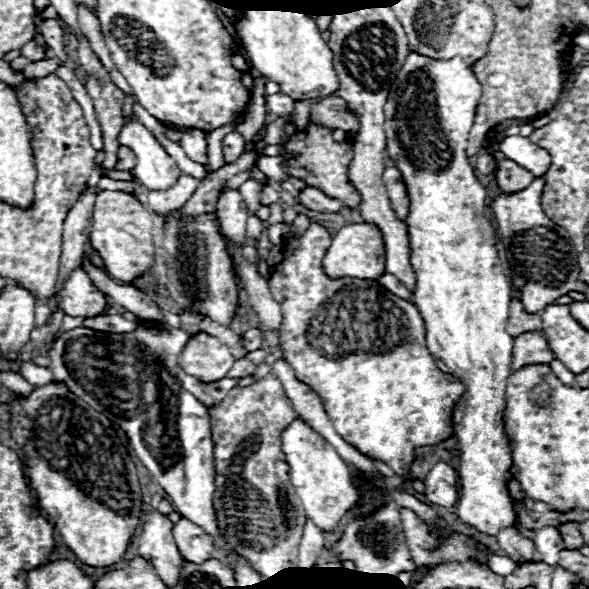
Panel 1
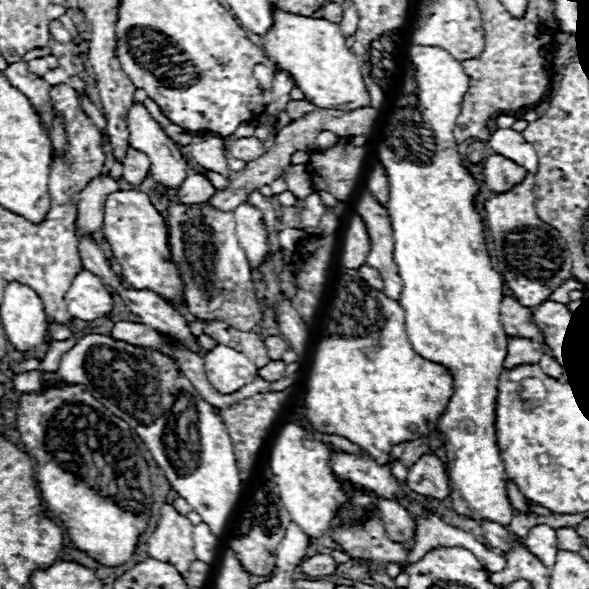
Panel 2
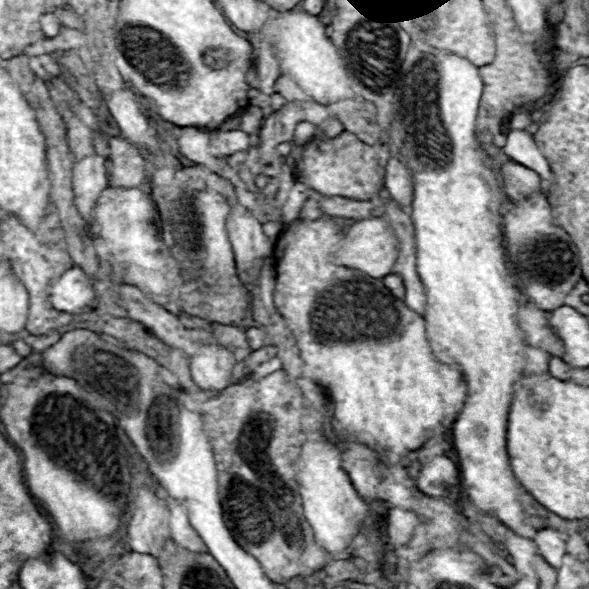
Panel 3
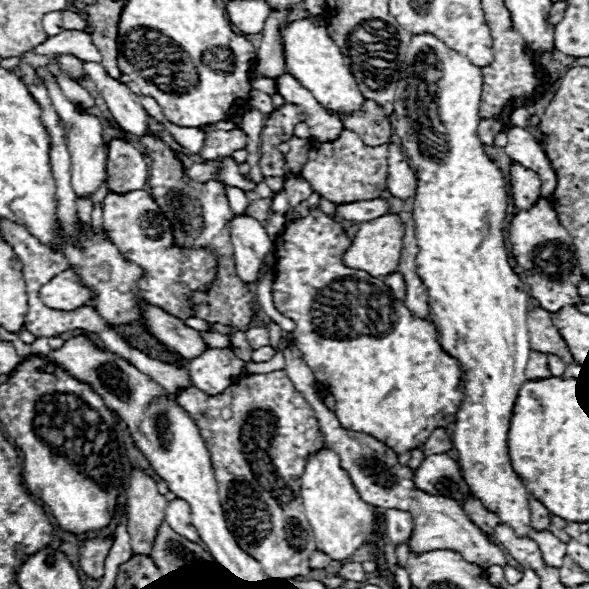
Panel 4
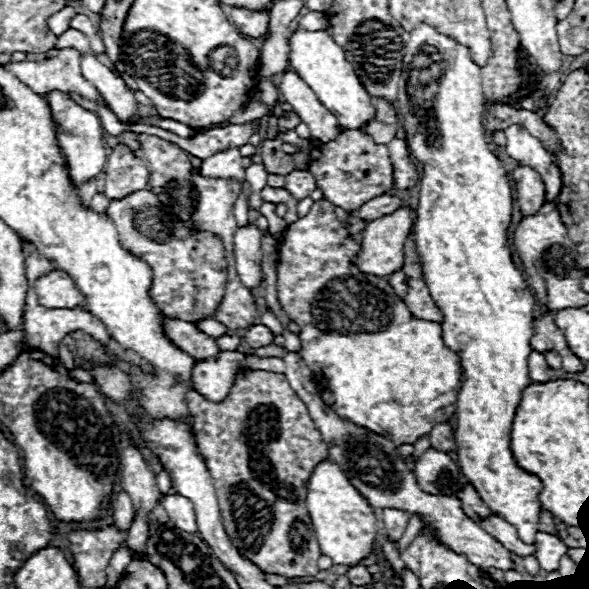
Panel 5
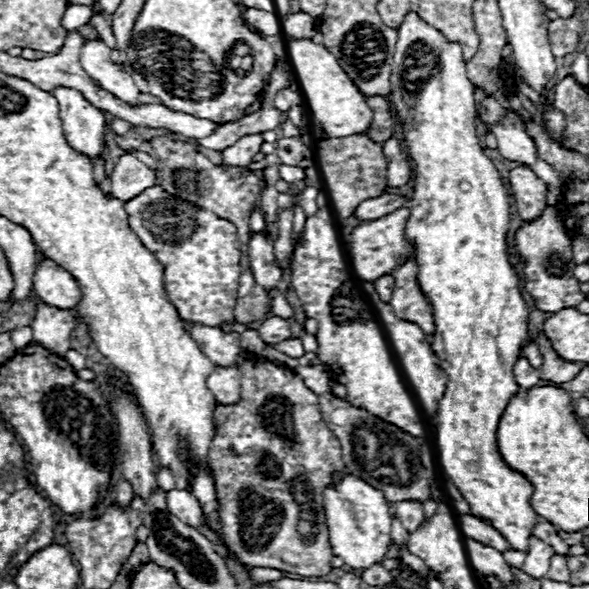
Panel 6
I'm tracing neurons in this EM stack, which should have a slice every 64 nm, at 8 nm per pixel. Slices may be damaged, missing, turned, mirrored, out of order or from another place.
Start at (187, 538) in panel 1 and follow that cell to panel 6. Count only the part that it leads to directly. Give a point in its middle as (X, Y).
(181, 504)

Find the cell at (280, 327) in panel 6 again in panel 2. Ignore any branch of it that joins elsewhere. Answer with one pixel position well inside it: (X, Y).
(276, 346)

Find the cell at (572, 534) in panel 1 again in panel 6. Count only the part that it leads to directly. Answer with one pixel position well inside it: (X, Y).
(584, 570)

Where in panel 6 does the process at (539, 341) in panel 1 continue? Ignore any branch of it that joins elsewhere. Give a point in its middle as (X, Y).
(528, 377)

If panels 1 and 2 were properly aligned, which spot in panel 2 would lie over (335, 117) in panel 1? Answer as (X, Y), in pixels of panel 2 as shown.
(359, 127)

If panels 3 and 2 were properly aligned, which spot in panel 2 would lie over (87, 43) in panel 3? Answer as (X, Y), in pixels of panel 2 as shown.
(97, 47)

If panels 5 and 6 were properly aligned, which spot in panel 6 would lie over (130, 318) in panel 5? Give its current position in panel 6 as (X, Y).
(138, 316)

